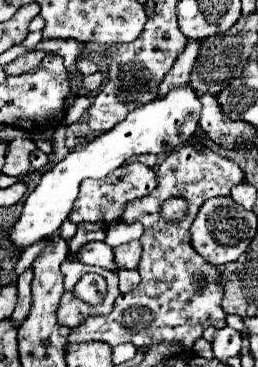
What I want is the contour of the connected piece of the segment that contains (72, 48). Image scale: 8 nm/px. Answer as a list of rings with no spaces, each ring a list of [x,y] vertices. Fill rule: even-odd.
[[[73,39],[41,40],[41,42],[37,44],[37,50],[47,50],[47,52],[53,52],[53,54],[59,54],[59,56],[65,60],[65,66],[67,66],[69,70],[75,68],[75,62],[81,58],[83,48],[85,48],[83,42]]]

